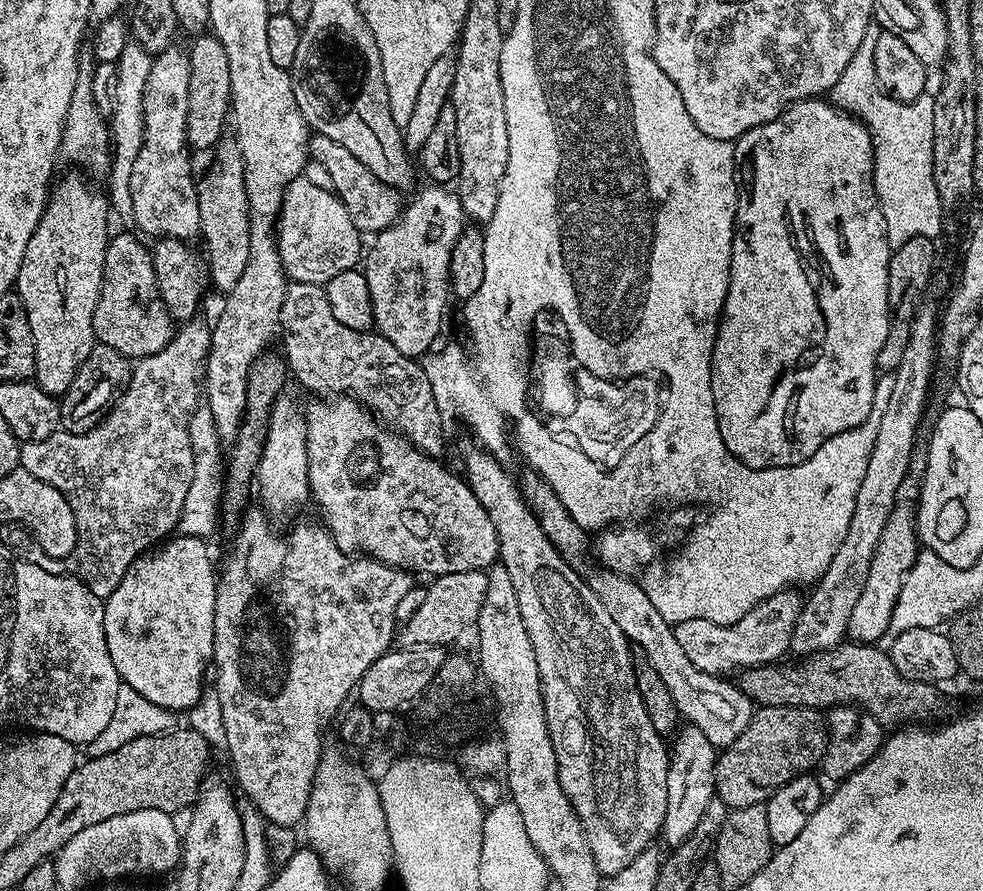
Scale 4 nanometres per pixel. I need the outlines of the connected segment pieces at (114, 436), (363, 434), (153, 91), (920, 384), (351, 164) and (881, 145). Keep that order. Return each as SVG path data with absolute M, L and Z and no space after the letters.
M193 318L181 323L175 329L172 341L158 354L141 356L135 361L132 369L132 377L128 380L126 387L117 395L114 403L103 413L103 422L89 427L87 430L58 430L41 440L29 440L21 443L20 446L20 467L25 468L34 478L42 478L42 482L50 482L70 502L70 510L74 510L74 522L76 523L76 545L69 554L66 561L66 568L73 576L77 576L98 599L105 601L114 590L118 590L118 582L126 574L126 570L138 557L144 555L153 546L159 545L165 538L171 537L177 531L182 506L186 502L186 490L190 490L190 482L194 478L194 450L190 442L190 430L188 423L193 412L198 407L196 395L202 392L202 365L207 361L208 349L212 346L212 330L206 323L203 324L200 318Z
M347 394L337 395L335 398L316 398L312 405L303 409L306 422L306 446L308 447L308 491L311 503L320 507L319 519L322 521L328 533L334 538L334 542L343 552L349 554L363 554L372 557L373 560L381 560L391 568L403 568L409 573L425 572L428 578L445 576L446 574L458 574L459 572L478 572L487 570L497 563L500 554L500 543L494 534L494 524L490 522L490 516L474 498L474 490L470 490L467 480L463 475L450 472L440 465L441 461L434 456L428 456L412 445L407 436L401 436L399 432L381 422L360 401L352 399Z
M173 44L153 57L143 91L144 134L142 147L130 170L130 198L133 201L133 225L151 238L187 241L200 233L196 180L194 176L192 178L192 164L182 151L187 143L190 72L189 53Z
M924 304L912 316L907 325L910 338L906 342L902 362L894 373L894 390L890 398L886 398L886 410L882 410L882 418L878 422L878 438L874 438L874 450L870 450L870 462L866 462L866 474L862 478L862 486L858 486L858 498L854 498L854 518L850 518L850 530L846 530L846 538L842 538L842 546L830 558L830 566L816 581L812 592L800 605L798 622L792 631L791 651L797 652L797 657L811 656L813 652L824 652L827 648L835 648L848 636L848 622L852 617L854 602L862 592L864 579L868 576L870 562L874 558L874 550L878 546L878 538L882 536L882 526L886 518L890 518L890 510L894 508L898 486L902 486L902 478L906 478L910 458L914 446L918 442L916 436L920 432L920 418L924 414L924 406L928 402L928 386L932 382L932 362L936 360L936 345L938 342L938 312L930 305Z
M316 134L309 139L308 150L311 159L317 160L328 171L327 183L342 202L342 206L346 206L346 214L354 218L354 226L359 232L362 234L381 232L399 218L402 211L401 193L390 185L383 184L374 174L370 174L370 170L366 170L366 166L362 166L362 162L358 162L358 158L350 154L350 150L346 150L346 146L338 146L334 138Z
M873 22L866 26L854 58L834 82L830 100L835 107L843 108L851 116L863 120L872 139L872 181L876 197L886 222L886 238L893 250L902 242L919 236L939 237L944 220L940 217L942 203L934 182L932 165L934 100L925 94L917 100L898 100L888 95L878 82L874 70L874 46L882 29Z

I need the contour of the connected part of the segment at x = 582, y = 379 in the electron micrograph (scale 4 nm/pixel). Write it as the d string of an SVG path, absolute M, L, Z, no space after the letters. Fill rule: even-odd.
M584 369L575 375L577 386L576 427L584 450L604 462L619 462L627 459L630 447L639 438L653 433L662 414L662 390L652 376L629 377L623 381L602 379ZM608 392L608 396L600 396Z

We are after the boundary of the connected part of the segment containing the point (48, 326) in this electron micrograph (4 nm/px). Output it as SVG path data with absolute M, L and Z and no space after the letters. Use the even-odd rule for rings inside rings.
M72 170L69 176L51 185L44 213L26 246L26 254L22 258L22 266L18 266L14 285L14 291L22 298L22 306L26 306L26 318L30 318L30 334L34 334L34 383L46 394L57 398L63 396L70 382L74 382L82 362L86 362L90 350L98 343L94 334L94 306L98 306L110 239L110 205L107 195L101 189L99 192L86 177L76 172L79 171Z

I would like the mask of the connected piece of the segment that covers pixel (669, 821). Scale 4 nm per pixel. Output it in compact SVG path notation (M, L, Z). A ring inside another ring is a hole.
M691 726L681 727L675 733L675 740L676 745L673 743L670 748L668 777L666 778L666 818L662 829L662 840L668 843L669 849L674 849L680 844L686 844L687 839L694 834L694 826L698 826L698 822L702 822L702 814L706 814L706 806L716 796L718 750L710 742L706 742L706 734L702 734L702 730Z

